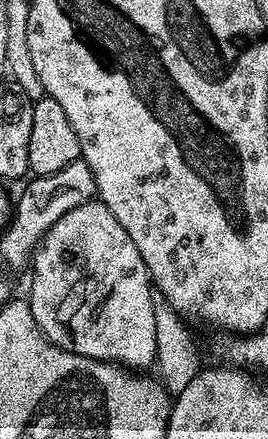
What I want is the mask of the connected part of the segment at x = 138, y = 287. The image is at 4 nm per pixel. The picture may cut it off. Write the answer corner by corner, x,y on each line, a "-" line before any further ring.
94,199
67,211
45,232
37,252
33,254
31,270
33,282
29,285
27,300
35,323
52,345
96,361
112,361
130,371
145,371
157,359
155,316
151,301
154,284
139,247
131,243
131,235
123,231
119,219
109,208

